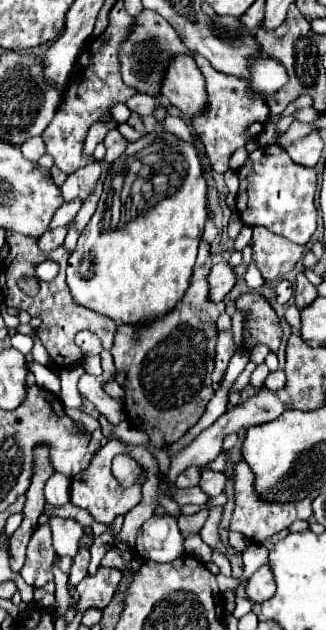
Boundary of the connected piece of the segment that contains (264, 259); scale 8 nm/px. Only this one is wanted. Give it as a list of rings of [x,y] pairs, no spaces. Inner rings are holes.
[[[253,228],[253,260],[257,262],[265,280],[273,280],[279,274],[293,270],[293,266],[303,258],[303,252],[305,246],[293,244],[267,228]]]

